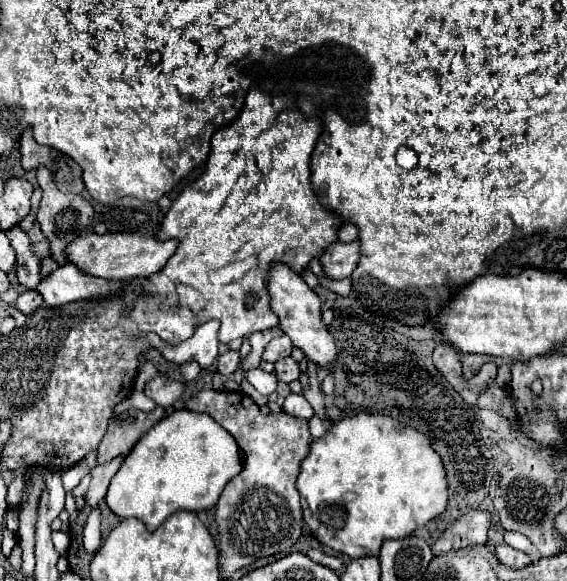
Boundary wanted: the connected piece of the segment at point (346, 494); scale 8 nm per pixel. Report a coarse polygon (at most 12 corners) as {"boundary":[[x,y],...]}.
{"boundary":[[371,413],[311,441],[297,489],[353,559],[443,513],[427,437]]}

